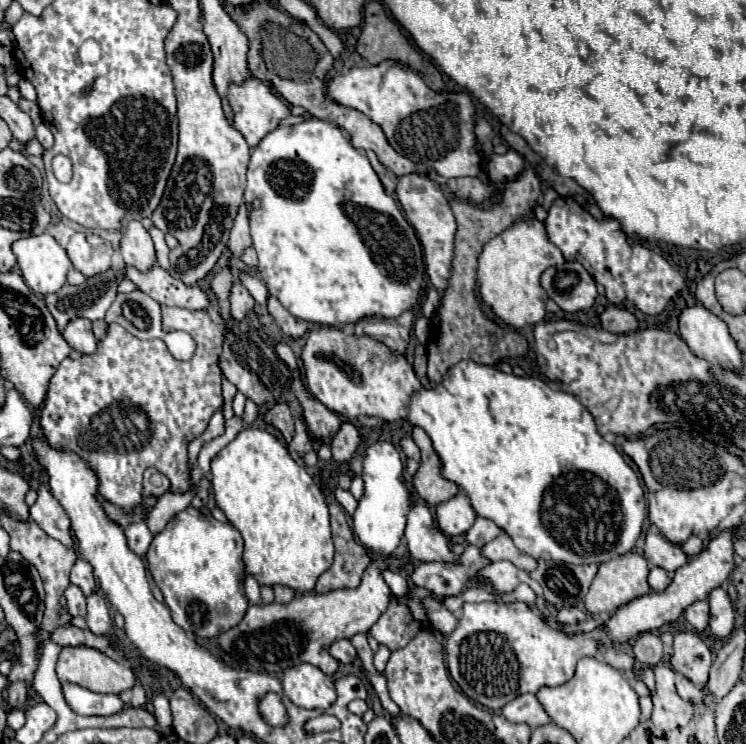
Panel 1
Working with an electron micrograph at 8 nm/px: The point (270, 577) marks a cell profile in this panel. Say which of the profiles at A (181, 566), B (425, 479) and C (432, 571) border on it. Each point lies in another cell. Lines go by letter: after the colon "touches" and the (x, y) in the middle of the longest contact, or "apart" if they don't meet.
A: touches (242, 545)
B: apart
C: apart

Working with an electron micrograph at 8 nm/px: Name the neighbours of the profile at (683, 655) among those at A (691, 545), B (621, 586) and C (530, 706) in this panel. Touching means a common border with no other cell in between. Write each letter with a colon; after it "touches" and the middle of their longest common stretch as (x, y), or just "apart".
A: apart
B: apart
C: apart

